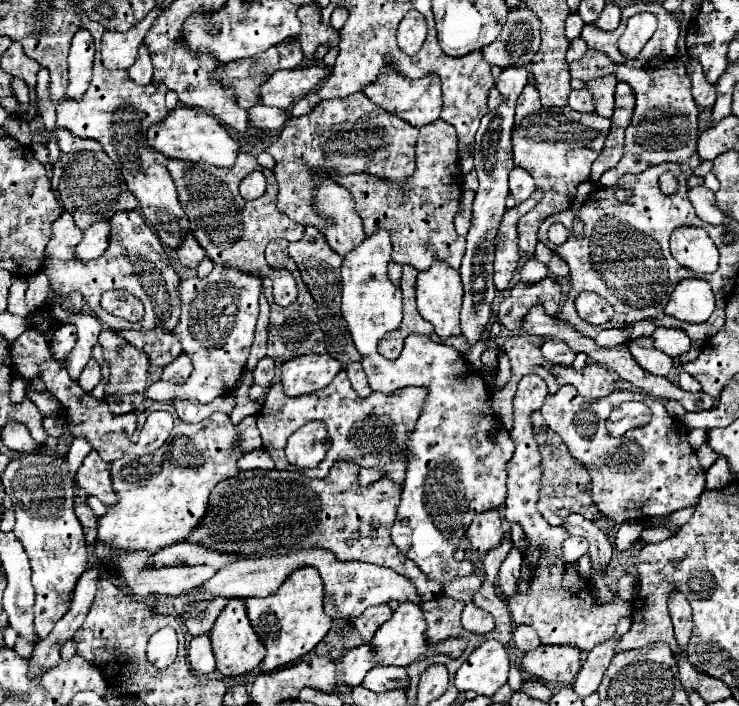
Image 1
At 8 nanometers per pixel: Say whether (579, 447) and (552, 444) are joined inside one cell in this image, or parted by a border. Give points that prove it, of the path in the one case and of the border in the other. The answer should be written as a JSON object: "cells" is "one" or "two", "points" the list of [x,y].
{"cells":"two","points":[[540,410],[546,425],[562,438],[570,455],[578,459],[580,463],[583,463],[590,470],[592,499],[596,507],[613,520]]}

